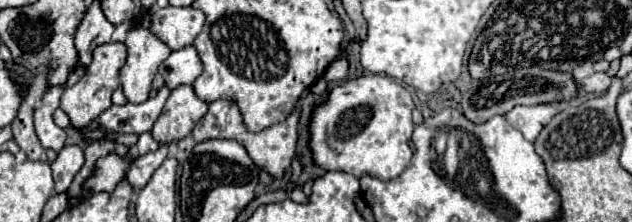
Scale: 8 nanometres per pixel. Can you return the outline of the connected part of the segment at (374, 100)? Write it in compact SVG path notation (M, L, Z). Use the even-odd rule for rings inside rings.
M371 74L371 76L361 76L355 80L345 82L343 86L335 86L329 92L329 98L323 106L317 106L313 112L311 120L311 150L313 150L313 160L317 166L325 170L343 170L353 176L361 174L371 174L379 180L391 180L397 178L411 162L411 148L409 148L409 138L413 134L413 120L411 120L411 110L415 108L411 94L391 80L385 74Z

